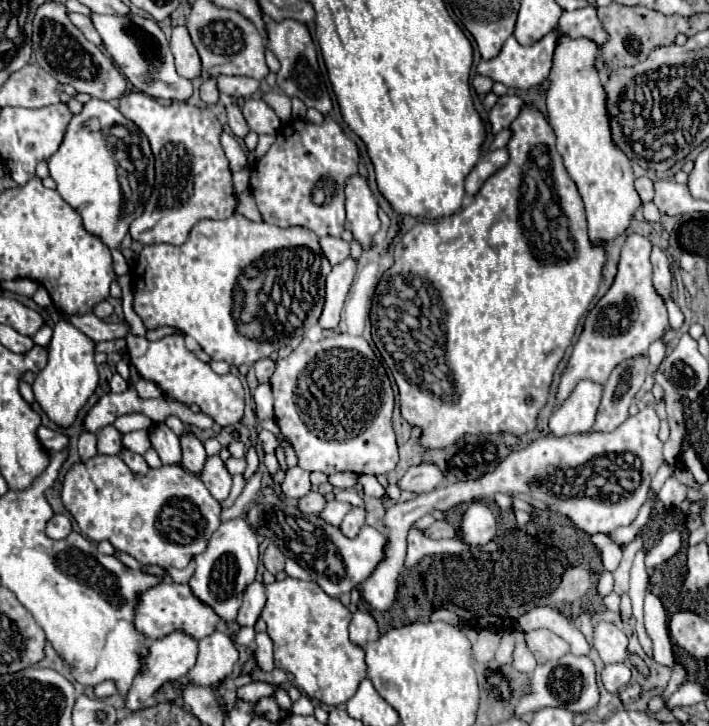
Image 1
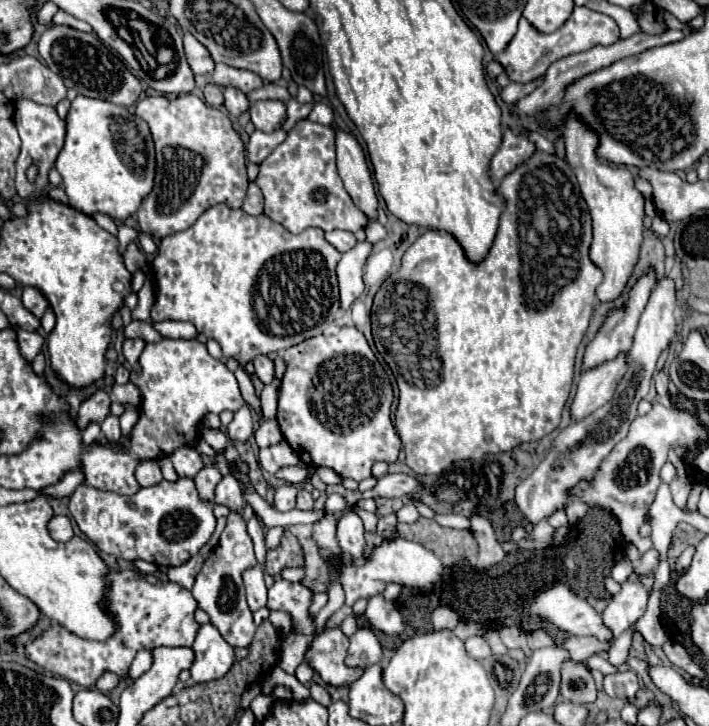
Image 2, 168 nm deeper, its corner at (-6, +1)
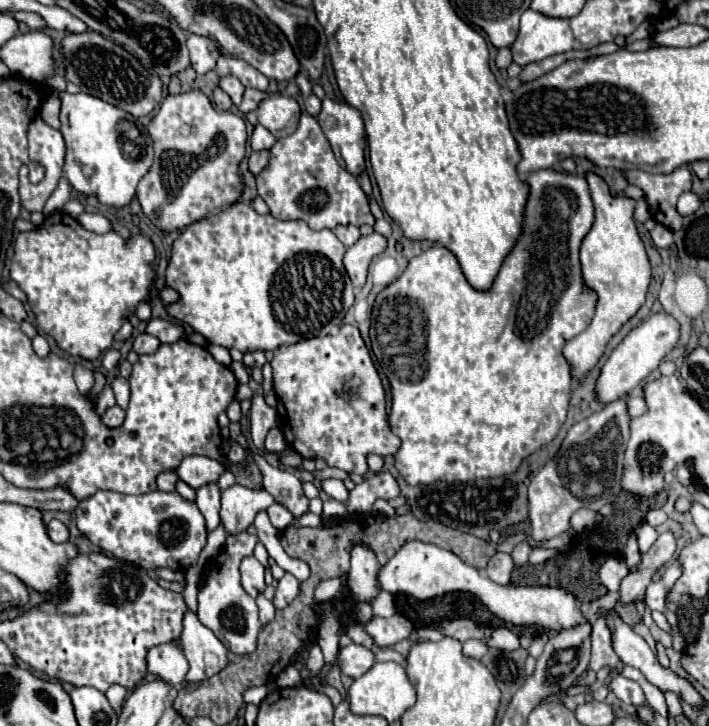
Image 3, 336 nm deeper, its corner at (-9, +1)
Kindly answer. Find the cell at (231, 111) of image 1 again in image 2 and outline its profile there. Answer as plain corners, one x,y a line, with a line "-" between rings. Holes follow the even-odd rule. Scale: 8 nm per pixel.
227,86
227,88
223,90
223,94
225,94
225,108
229,110
229,114
231,114
233,118
239,118
239,116
249,108
247,96
245,96
241,90
237,90
237,88
233,88
233,86

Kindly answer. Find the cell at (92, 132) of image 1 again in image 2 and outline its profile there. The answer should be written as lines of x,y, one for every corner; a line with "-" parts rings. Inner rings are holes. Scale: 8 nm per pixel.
77,96
71,102
69,114
65,118
67,124
67,134
65,134
65,146
55,162
55,168
59,170
63,178
63,188
69,196
69,206
75,210
81,210
85,214
93,212
103,212
111,216
113,220
125,220
137,212
137,206
141,200
149,194
153,186
153,176
155,176
155,150
153,150
153,140
147,124
139,124
135,116
129,114
127,108
105,102
105,100
95,100
87,96

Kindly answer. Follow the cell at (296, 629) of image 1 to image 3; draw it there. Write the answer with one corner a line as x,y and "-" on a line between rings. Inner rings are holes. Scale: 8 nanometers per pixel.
286,574
284,578
278,580
278,586
276,586
276,594
274,594
274,606
276,608
284,608
288,606
296,596
300,594
300,582
292,576
292,574

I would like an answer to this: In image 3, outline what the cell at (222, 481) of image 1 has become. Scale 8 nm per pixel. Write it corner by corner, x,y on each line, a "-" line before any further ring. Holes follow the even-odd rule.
234,484
222,492
222,510
220,518
228,534
244,532
252,522
256,512
266,510
274,498
264,490
252,490
240,484

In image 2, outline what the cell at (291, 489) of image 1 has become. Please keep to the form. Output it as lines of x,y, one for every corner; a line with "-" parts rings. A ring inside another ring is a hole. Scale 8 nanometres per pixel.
283,486
275,490
275,500
273,500
273,508
279,512
287,512
295,508
295,496
297,496
297,488
295,486

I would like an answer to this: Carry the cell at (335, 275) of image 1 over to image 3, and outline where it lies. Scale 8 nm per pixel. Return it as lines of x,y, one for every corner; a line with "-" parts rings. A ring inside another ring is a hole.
372,232
370,236
362,236
354,246
350,246
346,250
344,266
346,266
346,272
348,272
354,288
362,288
366,284
368,264
374,256
382,254
384,248
386,248
386,238

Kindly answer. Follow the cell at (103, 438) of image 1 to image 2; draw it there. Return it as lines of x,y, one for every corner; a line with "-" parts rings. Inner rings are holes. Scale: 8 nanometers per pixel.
109,414
103,422
101,422
101,432
109,442
115,442
121,438
121,428
119,428
119,418

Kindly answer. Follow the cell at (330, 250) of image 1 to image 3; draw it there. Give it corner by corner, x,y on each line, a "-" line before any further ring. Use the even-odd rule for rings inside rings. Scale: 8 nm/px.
338,226
334,228
334,234
346,248
350,248
360,238
360,230
356,226

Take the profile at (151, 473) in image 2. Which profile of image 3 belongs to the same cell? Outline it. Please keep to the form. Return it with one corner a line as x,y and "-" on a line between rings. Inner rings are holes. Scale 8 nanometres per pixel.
162,472
162,474
158,474
158,476
156,476
156,486
158,486
158,490
172,492
172,490
174,490
176,480
178,480
176,472

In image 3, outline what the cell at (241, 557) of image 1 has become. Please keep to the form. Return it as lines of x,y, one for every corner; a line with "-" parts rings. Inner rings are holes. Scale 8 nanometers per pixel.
230,534
226,544
224,544
224,552
220,552
204,578
204,584
200,586
198,592
198,618
204,626
208,626
226,646
230,652
234,654
250,654
256,650
256,638
258,632
262,628
260,620
258,620
258,608
256,602
242,590
240,584
240,562
246,556
252,556
254,546
256,546
258,538
250,536
250,534

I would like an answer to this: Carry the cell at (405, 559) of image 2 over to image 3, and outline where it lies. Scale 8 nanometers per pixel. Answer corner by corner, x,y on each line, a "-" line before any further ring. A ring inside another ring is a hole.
406,542
404,550
398,550
378,572
378,582
386,592
404,592
418,600
430,600
434,596
442,596
446,592
470,592
478,596
490,612
494,612
500,620
510,624
536,624
548,630
568,630
572,626
580,626
586,622
578,598
566,588
552,588
552,586
500,586
492,580
478,574
476,568
464,564
456,554
450,550
438,548
426,542

